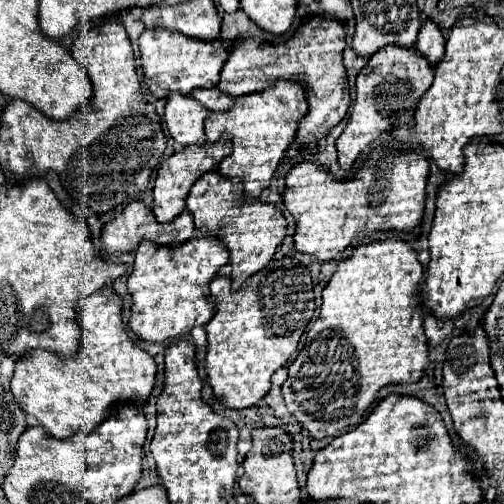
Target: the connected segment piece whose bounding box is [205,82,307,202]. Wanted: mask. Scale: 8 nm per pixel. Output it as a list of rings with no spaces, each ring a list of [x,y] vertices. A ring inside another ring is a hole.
[[[275,82],[269,90],[239,96],[231,110],[223,114],[209,114],[205,122],[205,134],[209,142],[215,142],[223,132],[231,134],[233,152],[219,164],[217,174],[223,178],[239,178],[243,184],[245,200],[259,200],[269,188],[271,176],[295,138],[297,122],[307,112],[307,100],[303,88],[295,82]]]

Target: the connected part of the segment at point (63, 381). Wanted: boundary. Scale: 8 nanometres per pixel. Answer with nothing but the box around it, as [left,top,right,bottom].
[11,288,157,440]

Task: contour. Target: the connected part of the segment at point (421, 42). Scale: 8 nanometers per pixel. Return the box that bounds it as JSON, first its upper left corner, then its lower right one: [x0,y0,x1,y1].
[415,20,445,64]

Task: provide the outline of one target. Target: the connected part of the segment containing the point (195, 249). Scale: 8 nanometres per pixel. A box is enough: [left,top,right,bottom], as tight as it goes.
[127,234,227,342]

